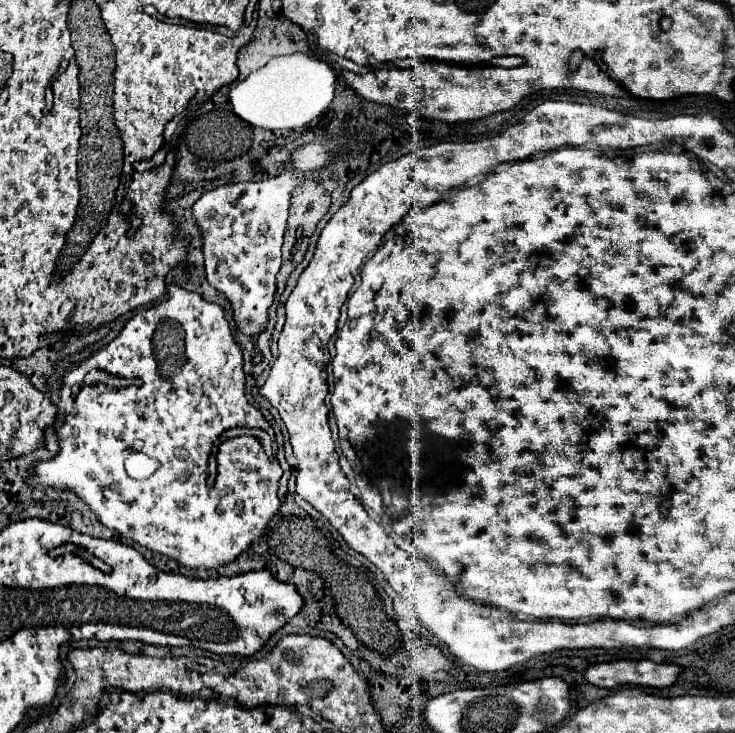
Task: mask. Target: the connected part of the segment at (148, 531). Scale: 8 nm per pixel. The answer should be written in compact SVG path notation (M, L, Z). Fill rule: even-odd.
M170 283L166 297L138 311L114 341L66 369L60 397L65 391L62 401L68 405L68 413L66 423L56 429L60 451L50 461L36 461L24 481L30 487L72 491L98 515L102 525L188 569L228 565L264 537L268 523L280 509L277 493L282 469L276 459L266 457L258 437L240 435L222 441L216 455L216 481L212 487L206 483L212 445L230 425L250 425L274 433L262 413L246 401L244 383L242 349L234 339L224 309L204 301L198 293ZM90 369L104 369L112 375L138 381L130 381L130 387L108 387L102 383L86 387L84 378Z

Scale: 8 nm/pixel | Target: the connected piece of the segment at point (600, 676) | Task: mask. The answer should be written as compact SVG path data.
M614 661L598 663L586 669L584 679L590 685L602 689L618 689L622 685L640 685L640 687L670 687L680 673L678 665L654 663L654 661Z

